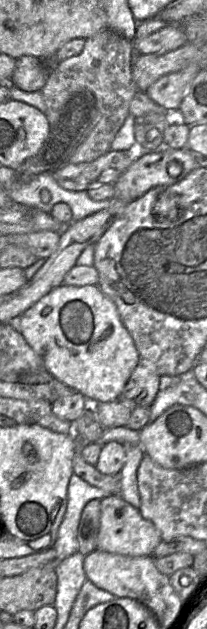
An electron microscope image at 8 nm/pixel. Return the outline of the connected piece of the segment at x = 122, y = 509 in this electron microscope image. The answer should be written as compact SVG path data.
M111 494L101 499L97 549L131 557L152 556L155 548L162 541L155 525L145 519L139 508L130 505L120 494Z

